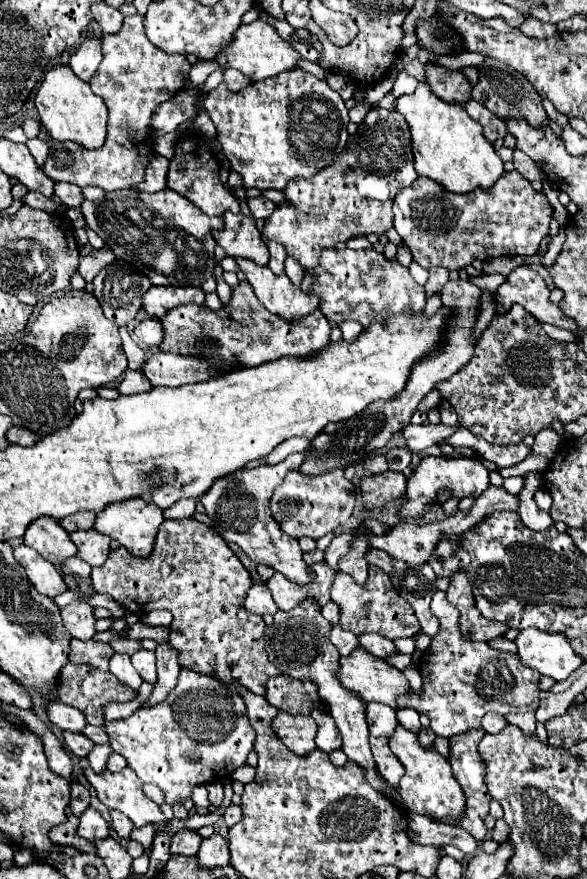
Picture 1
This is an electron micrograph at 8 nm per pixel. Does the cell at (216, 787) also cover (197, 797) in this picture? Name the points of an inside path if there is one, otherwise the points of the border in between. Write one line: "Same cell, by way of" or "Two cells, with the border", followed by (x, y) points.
Two cells, with the border (206, 784), (206, 789), (208, 789), (208, 797), (212, 805)

